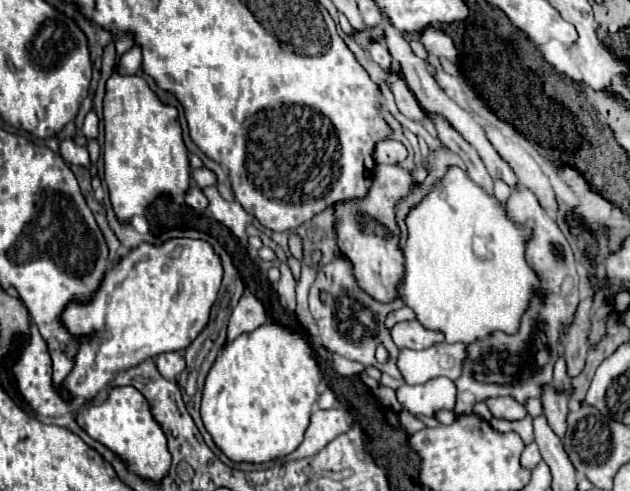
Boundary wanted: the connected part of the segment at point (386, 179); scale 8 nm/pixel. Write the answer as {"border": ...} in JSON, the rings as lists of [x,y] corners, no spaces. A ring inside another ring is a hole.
{"border":[[[375,165],[373,185],[361,199],[347,199],[335,205],[335,235],[341,257],[347,259],[353,267],[353,275],[357,285],[387,303],[397,297],[397,283],[403,279],[403,253],[399,249],[399,227],[395,223],[395,205],[401,197],[405,197],[415,185],[409,171],[399,165]]]}

